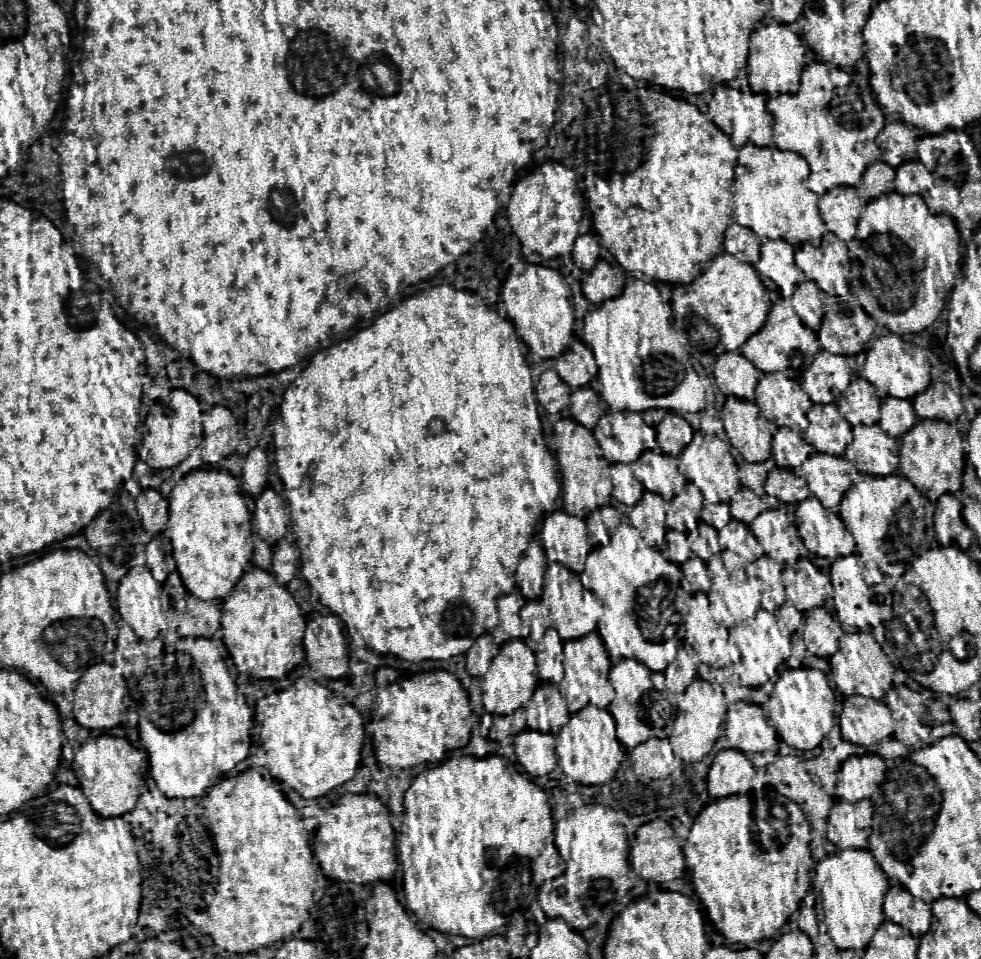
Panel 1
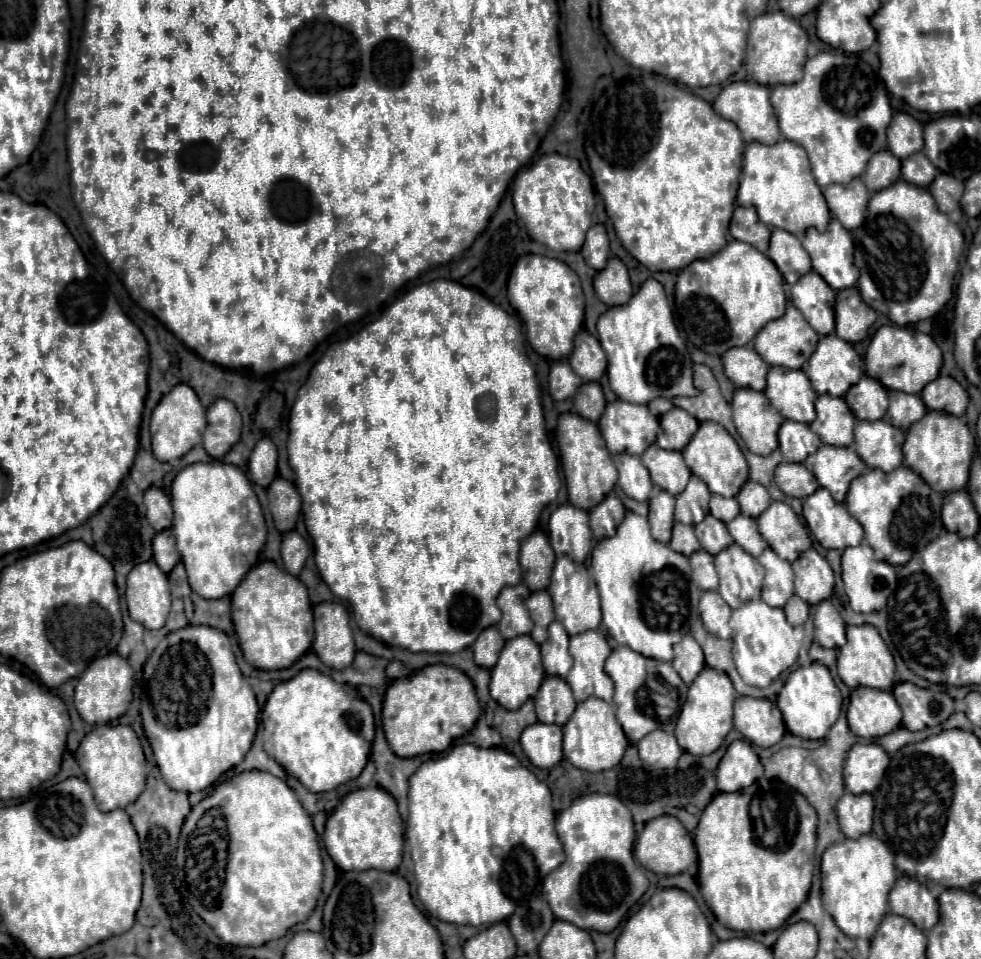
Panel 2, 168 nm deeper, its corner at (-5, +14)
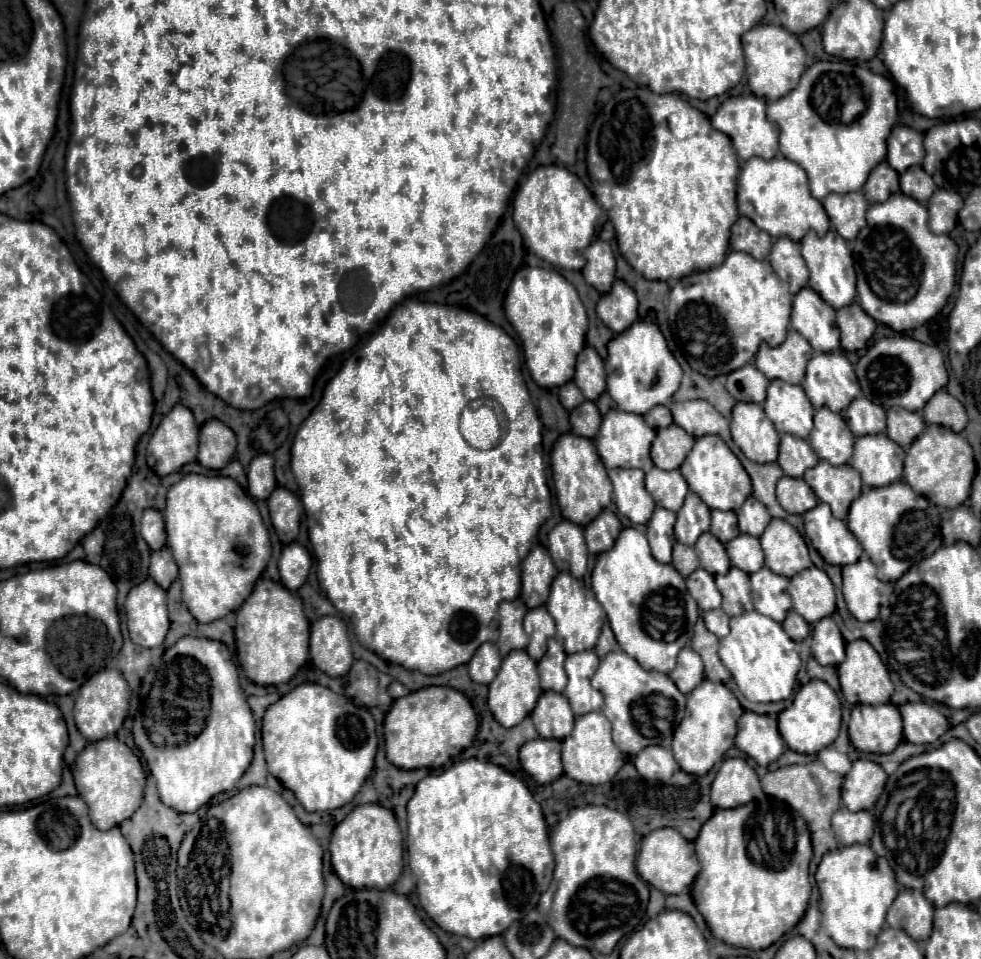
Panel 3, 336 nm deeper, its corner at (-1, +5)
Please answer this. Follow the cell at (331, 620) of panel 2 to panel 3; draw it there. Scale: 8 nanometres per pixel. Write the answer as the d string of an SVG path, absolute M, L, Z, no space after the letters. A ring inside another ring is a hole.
M324 616L312 624L310 660L328 676L344 676L354 658L346 622L338 616Z

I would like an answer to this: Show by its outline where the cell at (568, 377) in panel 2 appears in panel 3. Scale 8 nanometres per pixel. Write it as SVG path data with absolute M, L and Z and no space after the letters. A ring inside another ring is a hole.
M574 382L564 384L564 386L558 390L558 394L560 394L560 402L564 404L566 410L572 410L572 408L580 406L580 402L586 400L586 398L580 394L580 390L578 390L578 386L576 386Z

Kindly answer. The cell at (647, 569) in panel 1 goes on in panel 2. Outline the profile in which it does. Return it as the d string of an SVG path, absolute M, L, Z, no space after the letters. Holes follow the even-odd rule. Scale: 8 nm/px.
M628 511L616 535L602 539L592 549L590 577L600 589L602 625L610 637L644 657L672 661L674 645L698 619L702 591L690 579L688 559L654 539L646 517Z

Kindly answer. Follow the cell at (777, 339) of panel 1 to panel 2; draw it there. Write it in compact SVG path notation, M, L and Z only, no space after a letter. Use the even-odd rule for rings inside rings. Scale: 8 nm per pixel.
M788 305L784 317L770 321L768 325L764 325L764 329L760 329L760 333L754 337L754 349L756 353L760 353L760 357L768 365L784 365L788 369L802 369L802 365L814 353L818 341L820 341L820 335L804 321L802 313L794 305Z

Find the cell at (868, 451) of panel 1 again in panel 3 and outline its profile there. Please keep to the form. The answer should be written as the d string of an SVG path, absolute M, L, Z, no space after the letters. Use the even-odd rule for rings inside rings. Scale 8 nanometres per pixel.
M886 434L860 436L854 442L850 466L860 470L866 486L888 486L902 476L904 450Z

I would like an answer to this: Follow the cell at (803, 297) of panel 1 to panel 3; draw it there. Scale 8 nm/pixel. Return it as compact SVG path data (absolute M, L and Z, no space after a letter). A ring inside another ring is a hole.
M802 288L794 296L790 326L800 330L816 352L840 348L840 332L836 330L836 310L828 306L812 288Z

